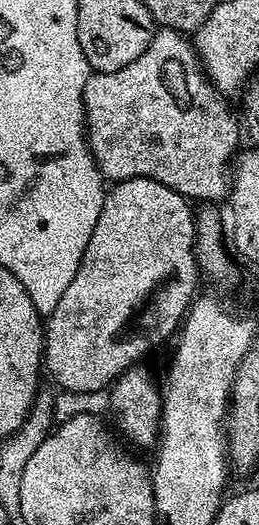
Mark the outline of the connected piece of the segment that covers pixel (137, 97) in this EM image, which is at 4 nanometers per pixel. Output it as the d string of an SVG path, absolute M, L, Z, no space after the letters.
M159 28L156 29L149 48L145 48L145 52L141 56L137 56L137 60L133 60L133 64L125 64L125 68L121 68L117 72L92 73L88 78L83 93L83 111L87 113L87 147L90 148L104 179L110 180L112 183L124 182L130 178L148 178L165 184L165 188L173 188L173 192L182 194L188 200L194 200L199 204L215 204L218 203L218 198L226 199L228 197L233 177L233 159L240 149L241 122L240 119L239 122L235 119L235 114L227 102L230 101L216 90L210 78L203 73L203 64L195 52L192 39L188 35L180 34L177 30Z

